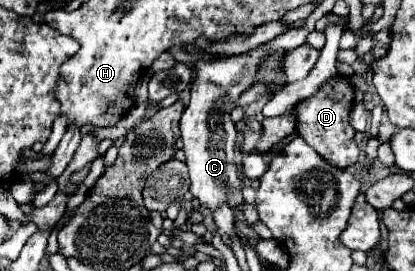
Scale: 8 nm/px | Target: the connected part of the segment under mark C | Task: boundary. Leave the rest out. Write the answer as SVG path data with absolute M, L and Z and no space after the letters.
M309 17L303 27L289 29L283 35L277 35L275 39L251 51L227 57L205 57L195 63L197 77L191 85L191 101L181 117L181 137L183 137L183 151L187 157L185 163L189 167L191 177L189 191L209 211L215 211L221 205L225 205L231 193L241 193L245 189L245 183L235 165L237 127L231 121L231 109L235 109L241 93L245 93L255 83L255 77L265 59L279 49L295 49L303 45L307 33L313 29L313 23L315 17Z

